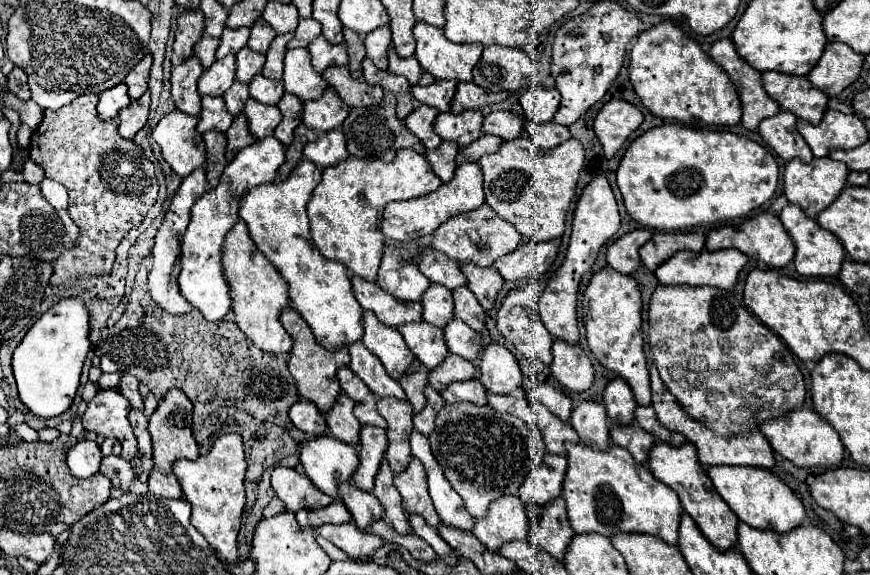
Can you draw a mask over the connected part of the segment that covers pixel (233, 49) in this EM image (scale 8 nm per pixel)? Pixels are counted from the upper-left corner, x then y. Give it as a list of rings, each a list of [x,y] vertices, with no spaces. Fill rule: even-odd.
[[[225,28],[223,36],[221,36],[221,44],[217,48],[215,60],[225,58],[227,54],[237,54],[249,40],[249,28],[241,28],[241,30],[229,30]]]

